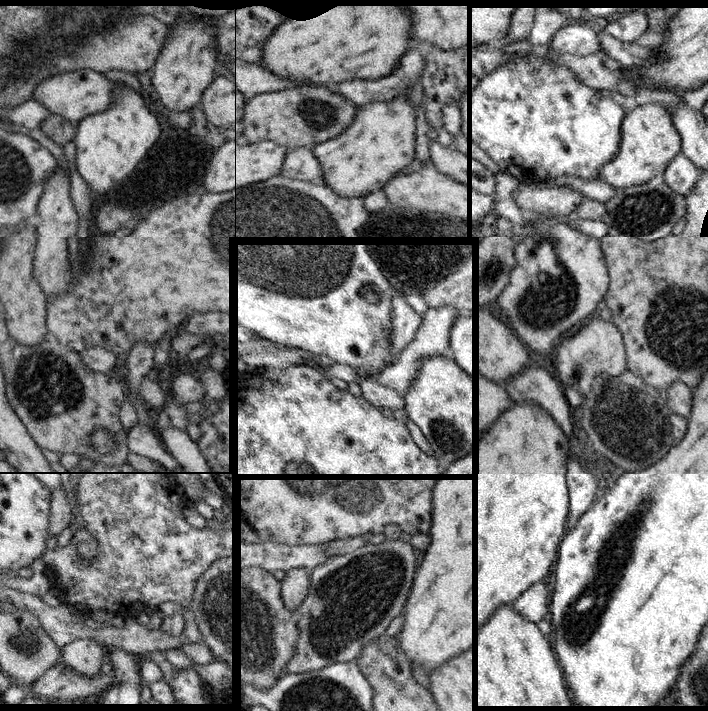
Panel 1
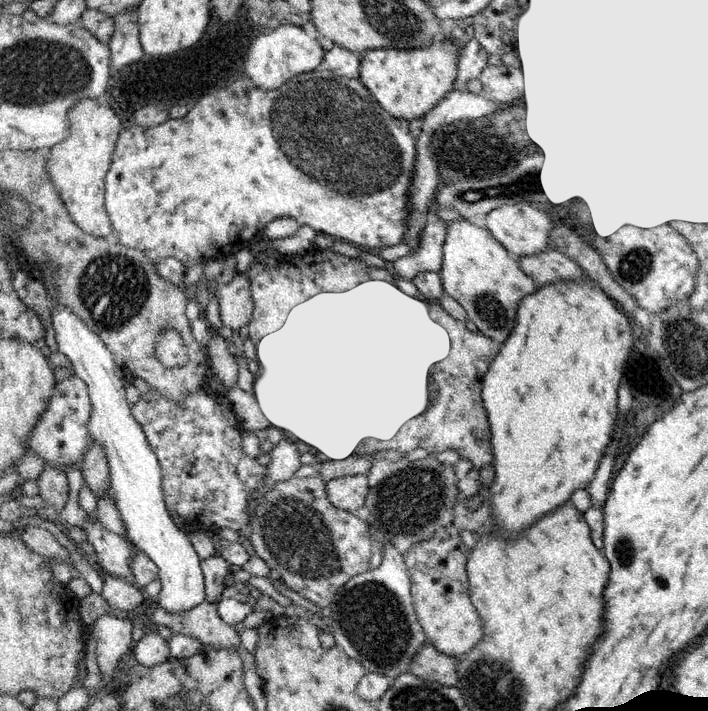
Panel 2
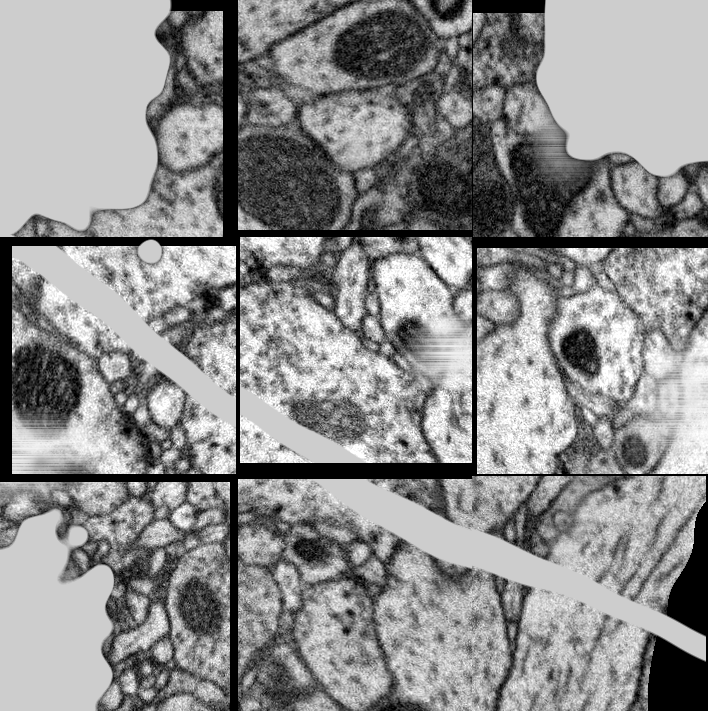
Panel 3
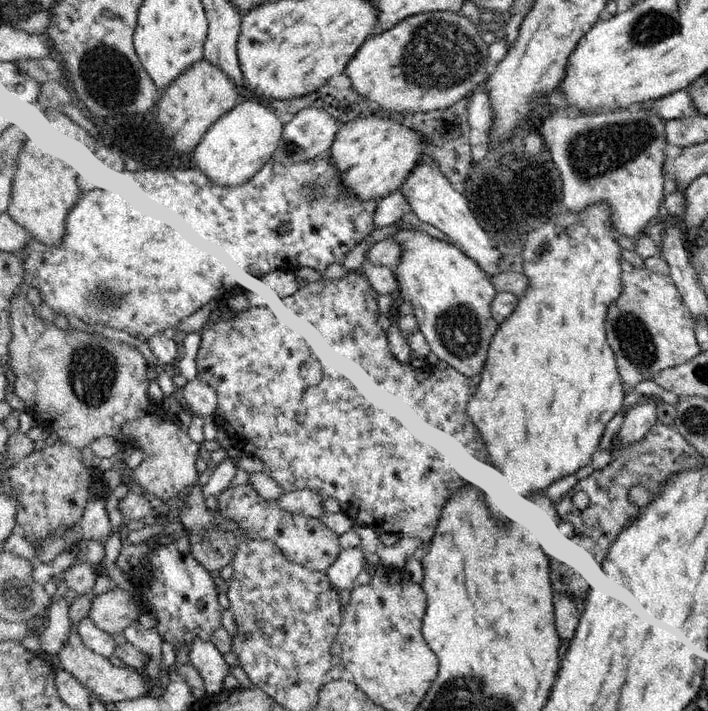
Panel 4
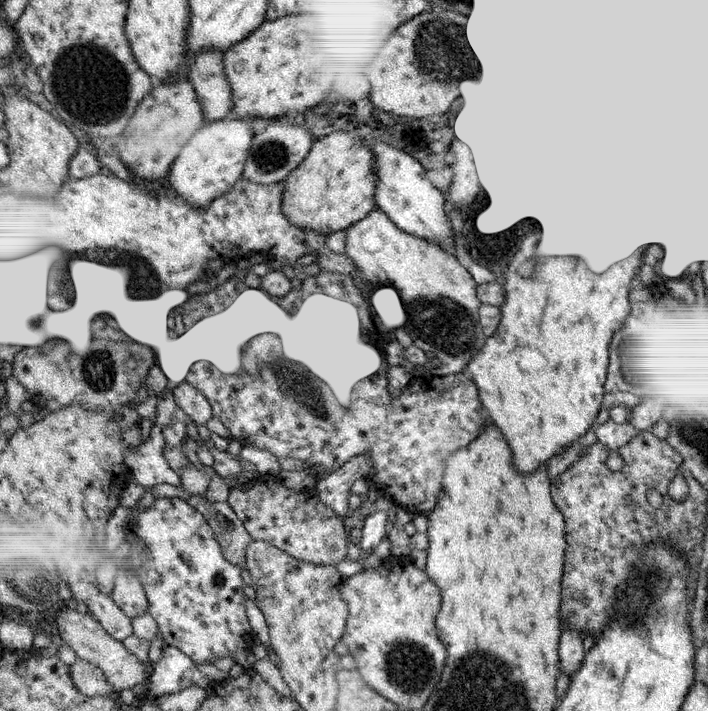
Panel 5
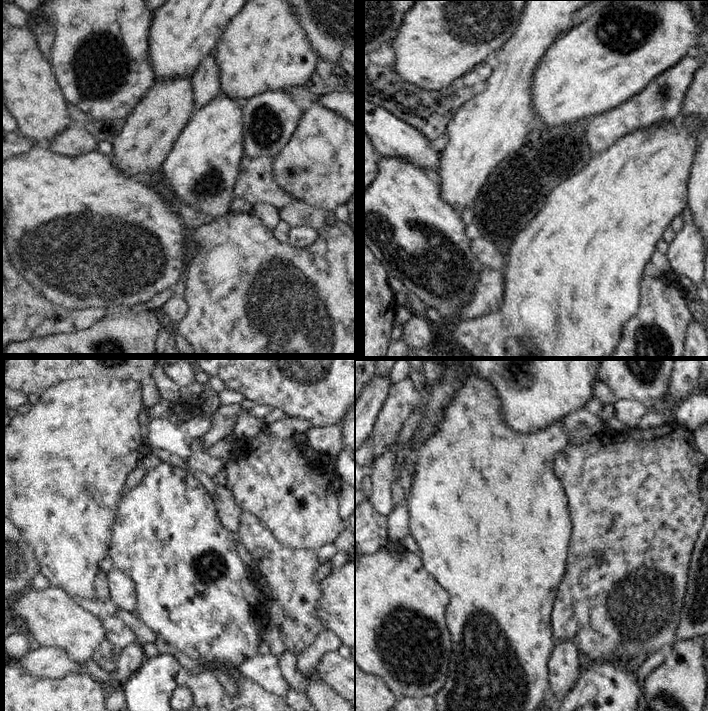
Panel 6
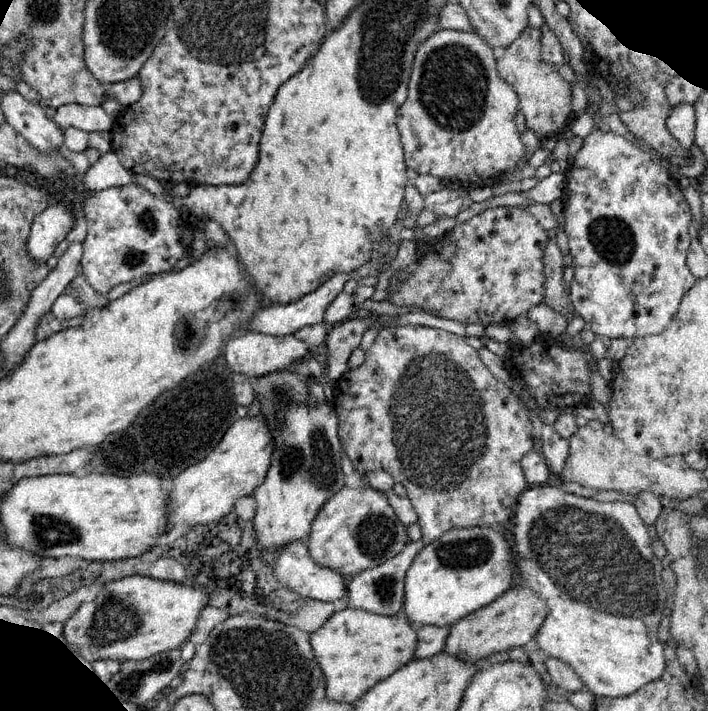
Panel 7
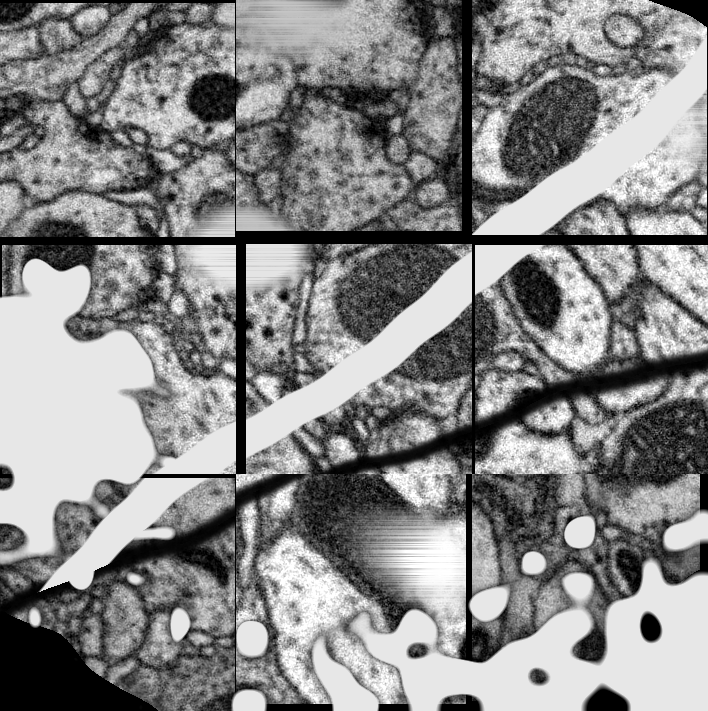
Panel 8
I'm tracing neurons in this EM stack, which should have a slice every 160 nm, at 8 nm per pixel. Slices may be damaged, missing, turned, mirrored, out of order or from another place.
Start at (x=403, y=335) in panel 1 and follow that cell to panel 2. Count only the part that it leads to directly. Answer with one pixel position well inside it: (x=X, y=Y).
(x=429, y=259)

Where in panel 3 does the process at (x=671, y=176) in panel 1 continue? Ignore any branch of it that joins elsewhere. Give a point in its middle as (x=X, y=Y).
(x=673, y=183)

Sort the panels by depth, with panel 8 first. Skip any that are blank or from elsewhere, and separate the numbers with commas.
8, 7, 6, 5, 4, 3, 2, 1

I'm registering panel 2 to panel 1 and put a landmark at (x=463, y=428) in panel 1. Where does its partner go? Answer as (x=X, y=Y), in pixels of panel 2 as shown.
(x=513, y=314)

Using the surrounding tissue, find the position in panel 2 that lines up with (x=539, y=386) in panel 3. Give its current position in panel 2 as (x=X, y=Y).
(x=597, y=309)

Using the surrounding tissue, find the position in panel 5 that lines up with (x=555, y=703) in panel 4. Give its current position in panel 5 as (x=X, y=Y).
(x=564, y=699)

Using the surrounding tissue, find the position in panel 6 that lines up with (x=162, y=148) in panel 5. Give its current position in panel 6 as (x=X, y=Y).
(x=168, y=116)

